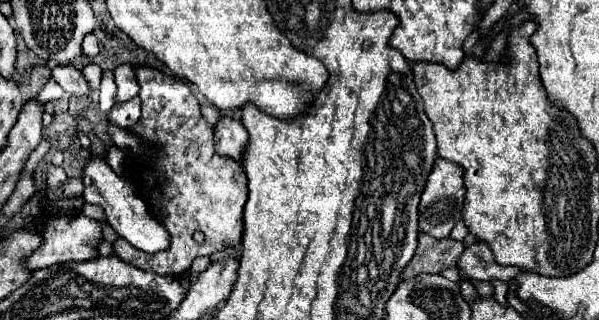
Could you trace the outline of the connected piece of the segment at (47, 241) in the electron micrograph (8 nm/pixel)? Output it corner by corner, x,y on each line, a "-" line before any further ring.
44,213
42,217
46,219
42,225
42,231
40,231
44,245
40,245
40,249
36,249
36,253
30,253
28,257
24,257
24,265
28,265
28,269
36,271
36,269
44,269
44,267
64,263
64,261
86,261
86,259
92,259
98,255
96,245
102,239
102,229
100,229
98,221
88,219
82,213
68,213
68,215

